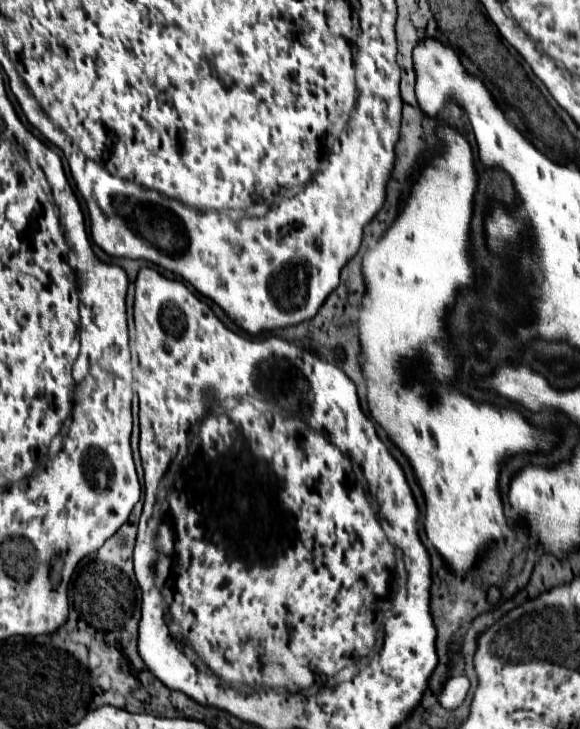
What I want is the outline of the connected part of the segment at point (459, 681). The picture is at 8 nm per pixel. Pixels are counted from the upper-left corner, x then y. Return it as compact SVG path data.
M458 675L458 677L450 677L448 683L444 685L442 695L438 697L438 701L442 703L442 707L446 709L456 709L462 705L462 701L466 699L470 689L470 681L466 675Z

